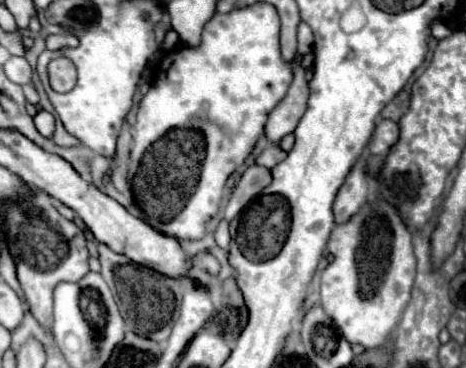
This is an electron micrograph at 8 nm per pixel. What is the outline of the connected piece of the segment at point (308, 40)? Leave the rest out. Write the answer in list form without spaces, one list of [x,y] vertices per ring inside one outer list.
[[[299,23],[299,47],[297,47],[297,55],[303,55],[303,53],[311,51],[311,45],[313,45],[311,27],[307,23]]]

